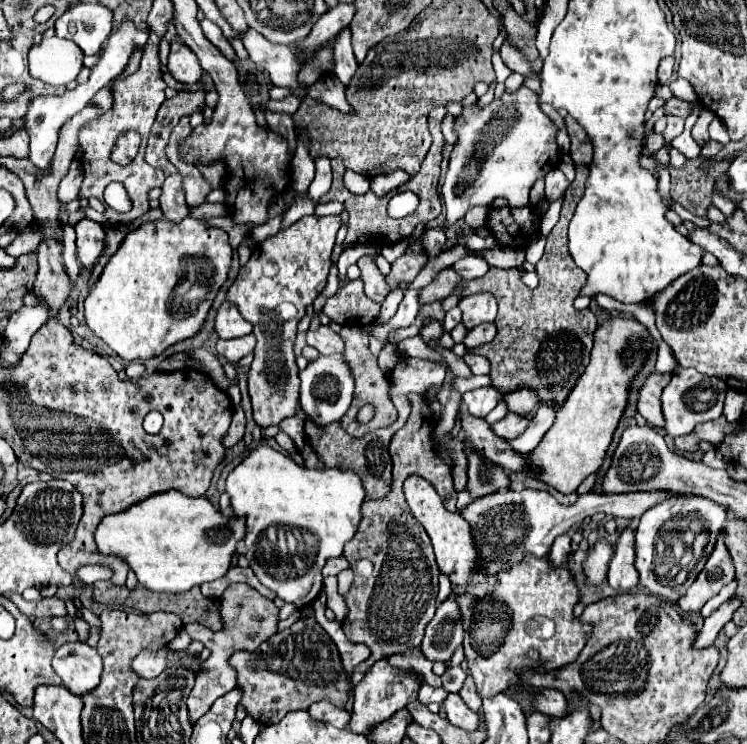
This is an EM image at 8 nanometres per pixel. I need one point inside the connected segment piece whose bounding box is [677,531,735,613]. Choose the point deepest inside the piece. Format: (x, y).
(719, 570)

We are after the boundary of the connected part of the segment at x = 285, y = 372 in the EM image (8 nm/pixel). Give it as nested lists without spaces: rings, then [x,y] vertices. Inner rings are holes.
[[[309,215],[299,219],[289,229],[283,229],[277,235],[265,239],[253,251],[247,265],[241,267],[235,283],[227,291],[227,301],[231,301],[239,309],[239,313],[253,325],[253,335],[257,339],[255,359],[249,369],[249,395],[253,403],[253,419],[261,429],[279,425],[283,419],[297,415],[299,369],[293,355],[297,323],[327,285],[331,253],[339,227],[339,215]],[[285,301],[293,303],[299,311],[293,321],[285,321],[279,315],[277,307]]]

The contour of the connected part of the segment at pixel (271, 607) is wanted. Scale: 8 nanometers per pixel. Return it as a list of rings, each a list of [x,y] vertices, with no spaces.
[[[233,583],[223,591],[223,595],[219,597],[219,615],[221,615],[221,623],[223,623],[221,631],[211,631],[211,629],[195,625],[195,623],[187,623],[183,627],[183,631],[191,639],[201,641],[211,651],[209,659],[205,659],[201,663],[195,687],[193,687],[191,695],[187,697],[189,717],[193,723],[211,707],[211,703],[215,699],[219,699],[221,695],[225,695],[227,691],[231,691],[235,687],[237,671],[229,665],[229,657],[237,651],[253,653],[255,649],[259,649],[259,645],[273,635],[273,631],[279,623],[279,607],[275,607],[275,603],[271,599],[263,597],[257,589],[253,589],[251,585],[245,585],[245,583]]]

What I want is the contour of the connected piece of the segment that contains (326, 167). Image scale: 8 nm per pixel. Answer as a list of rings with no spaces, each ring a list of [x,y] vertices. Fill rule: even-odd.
[[[323,157],[323,159],[317,159],[317,161],[315,161],[315,179],[313,179],[311,185],[309,185],[305,199],[311,199],[313,203],[317,203],[319,197],[321,197],[323,193],[327,193],[329,187],[331,187],[331,165],[329,165],[329,161]]]

